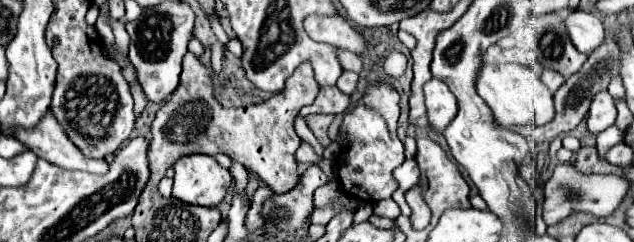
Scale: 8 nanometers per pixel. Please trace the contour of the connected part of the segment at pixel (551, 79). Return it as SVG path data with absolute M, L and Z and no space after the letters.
M543 70L543 82L545 82L545 86L547 86L551 92L555 93L555 90L563 85L563 80L565 80L565 78L563 78L561 74L551 72L551 70Z

